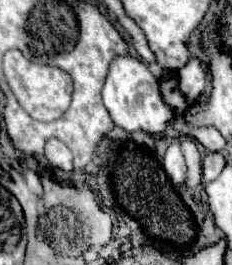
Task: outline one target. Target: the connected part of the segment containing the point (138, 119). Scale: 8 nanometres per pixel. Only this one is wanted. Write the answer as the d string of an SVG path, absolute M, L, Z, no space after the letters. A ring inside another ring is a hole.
M118 56L112 60L102 90L102 100L106 110L110 112L112 122L126 132L142 130L146 134L160 134L166 130L170 118L174 118L174 110L162 98L160 82L150 74L148 66L134 56Z

